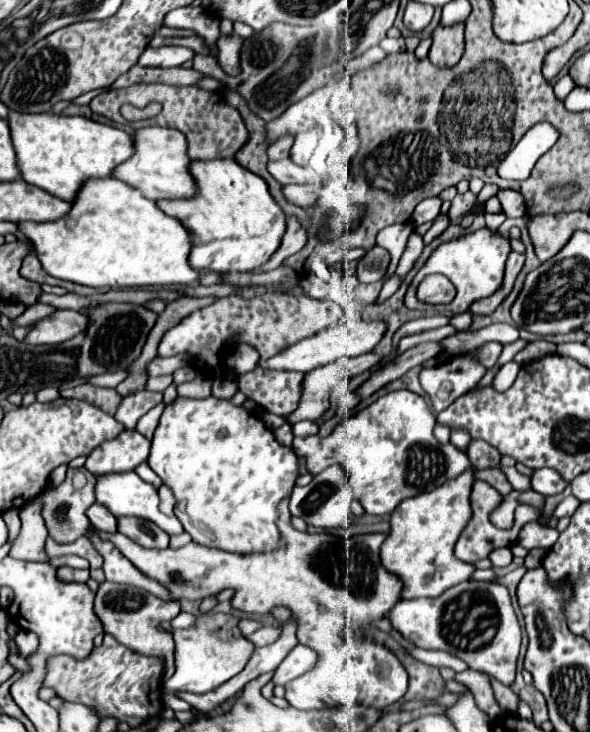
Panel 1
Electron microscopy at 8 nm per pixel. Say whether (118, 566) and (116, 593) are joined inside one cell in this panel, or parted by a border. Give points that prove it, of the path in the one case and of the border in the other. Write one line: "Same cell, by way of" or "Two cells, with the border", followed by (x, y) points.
Two cells, with the border (106, 580), (145, 589), (145, 591), (156, 595), (159, 599), (170, 602)

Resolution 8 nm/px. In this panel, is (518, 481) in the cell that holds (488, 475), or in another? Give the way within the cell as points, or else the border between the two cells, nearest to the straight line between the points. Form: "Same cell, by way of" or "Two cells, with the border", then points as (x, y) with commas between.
Two cells, with the border (497, 468), (499, 468), (505, 474), (506, 478), (508, 478), (512, 490)

